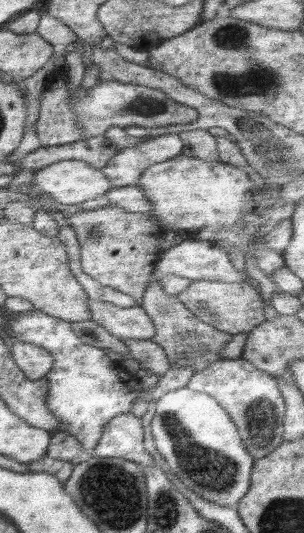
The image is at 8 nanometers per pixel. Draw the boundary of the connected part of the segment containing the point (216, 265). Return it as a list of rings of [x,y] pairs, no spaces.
[[[192,238],[184,239],[162,254],[155,273],[159,279],[166,274],[180,275],[192,281],[206,279],[234,283],[246,279],[246,272],[235,269],[225,251],[210,241]]]

